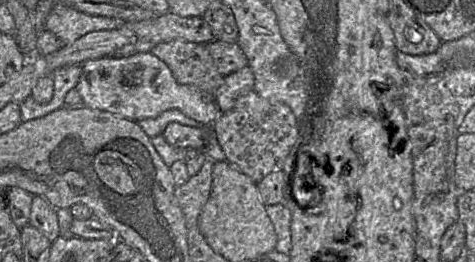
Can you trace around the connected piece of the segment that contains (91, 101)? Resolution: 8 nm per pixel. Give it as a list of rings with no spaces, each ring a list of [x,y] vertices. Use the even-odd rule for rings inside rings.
[[[151,52],[88,60],[81,68],[82,74],[74,89],[87,108],[108,111],[133,121],[177,109],[201,125],[211,125],[220,114],[212,94],[178,83],[168,65]]]

